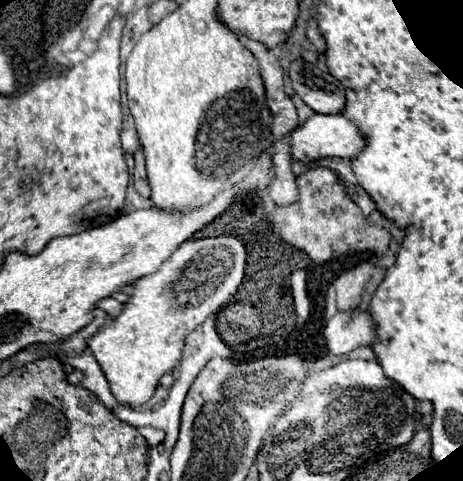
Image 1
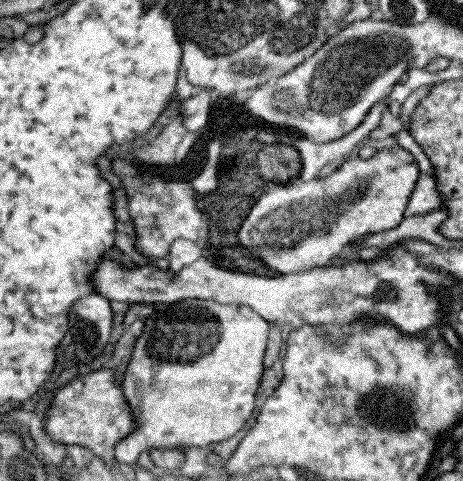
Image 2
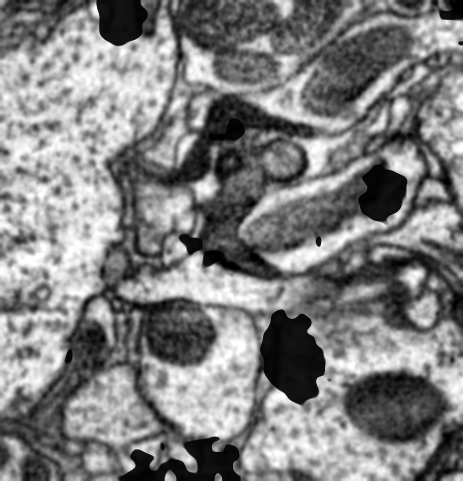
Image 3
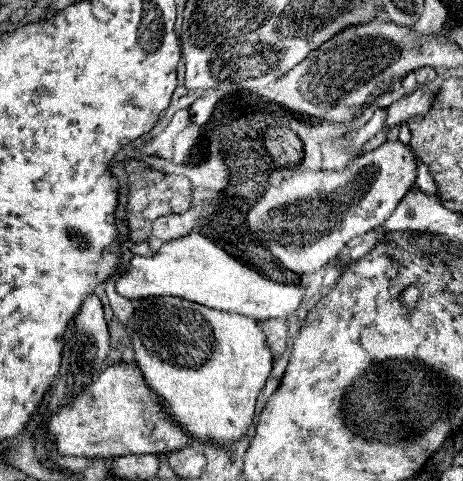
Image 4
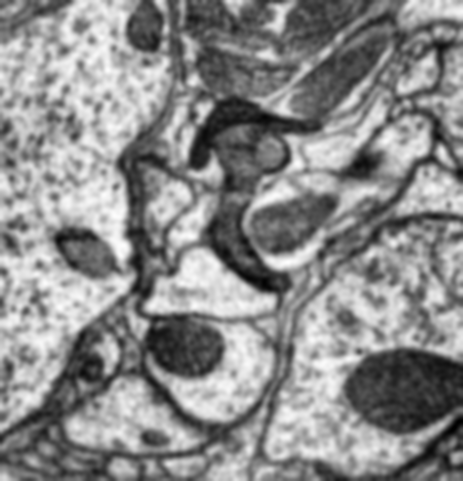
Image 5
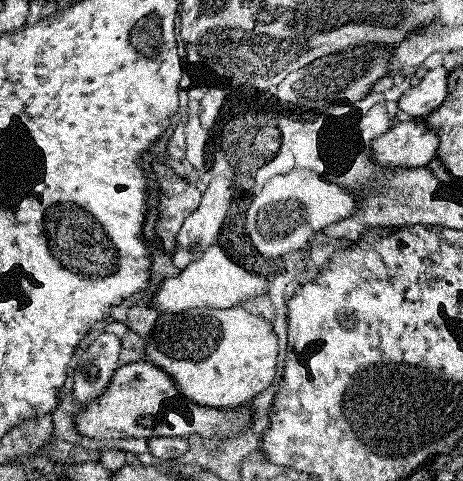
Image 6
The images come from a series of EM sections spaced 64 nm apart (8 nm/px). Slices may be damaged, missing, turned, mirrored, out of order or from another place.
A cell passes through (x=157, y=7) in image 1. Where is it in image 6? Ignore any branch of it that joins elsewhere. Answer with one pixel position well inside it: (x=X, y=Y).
(x=171, y=449)

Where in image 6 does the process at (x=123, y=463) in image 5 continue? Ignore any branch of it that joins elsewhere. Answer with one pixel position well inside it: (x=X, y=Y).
(x=112, y=460)

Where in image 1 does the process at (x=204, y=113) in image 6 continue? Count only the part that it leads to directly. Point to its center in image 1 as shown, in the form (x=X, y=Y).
(x=347, y=330)

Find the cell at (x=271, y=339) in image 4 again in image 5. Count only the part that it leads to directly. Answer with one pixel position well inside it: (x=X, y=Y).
(x=270, y=326)

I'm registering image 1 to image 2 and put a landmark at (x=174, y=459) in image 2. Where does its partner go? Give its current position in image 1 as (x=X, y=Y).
(x=157, y=15)

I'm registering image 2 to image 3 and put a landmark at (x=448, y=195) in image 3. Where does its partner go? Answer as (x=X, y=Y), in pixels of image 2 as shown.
(x=443, y=198)

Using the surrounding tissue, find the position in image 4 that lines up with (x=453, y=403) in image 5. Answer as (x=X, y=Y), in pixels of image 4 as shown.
(x=447, y=420)

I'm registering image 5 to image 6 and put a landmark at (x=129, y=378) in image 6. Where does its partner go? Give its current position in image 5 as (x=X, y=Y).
(x=134, y=388)

